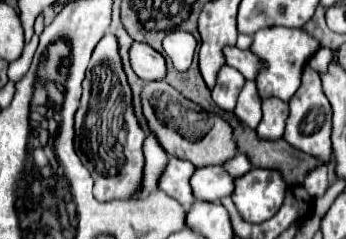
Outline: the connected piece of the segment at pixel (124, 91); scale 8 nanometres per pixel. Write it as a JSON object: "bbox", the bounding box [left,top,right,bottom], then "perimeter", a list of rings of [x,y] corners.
{"bbox":[75,33,145,201],"perimeter":[[[109,33],[93,50],[87,77],[83,79],[81,105],[75,113],[75,151],[95,181],[93,193],[99,201],[135,195],[143,177],[143,139],[145,129],[135,115],[133,91],[119,57],[119,41]]]}

